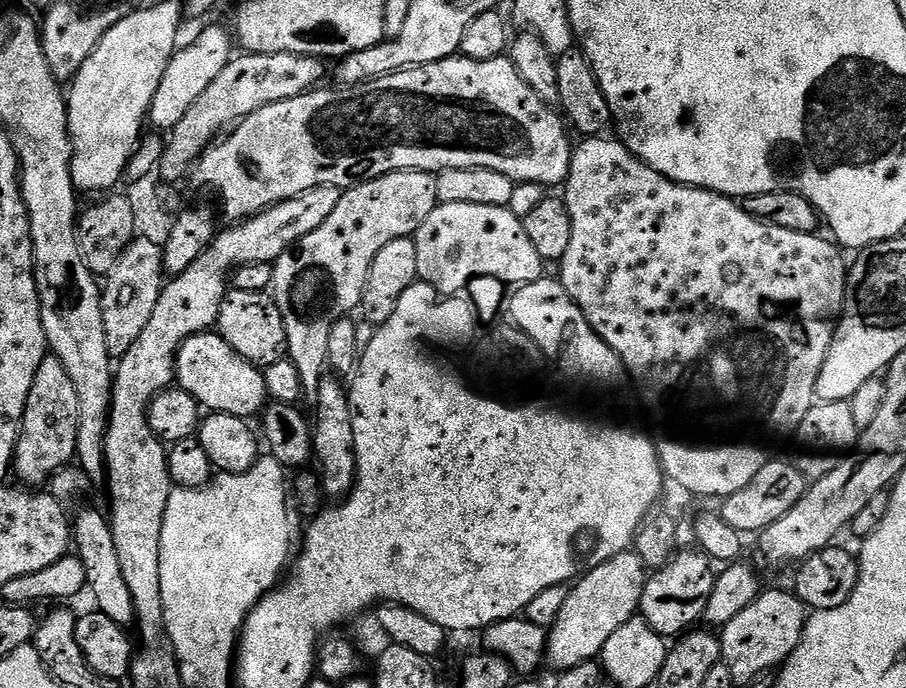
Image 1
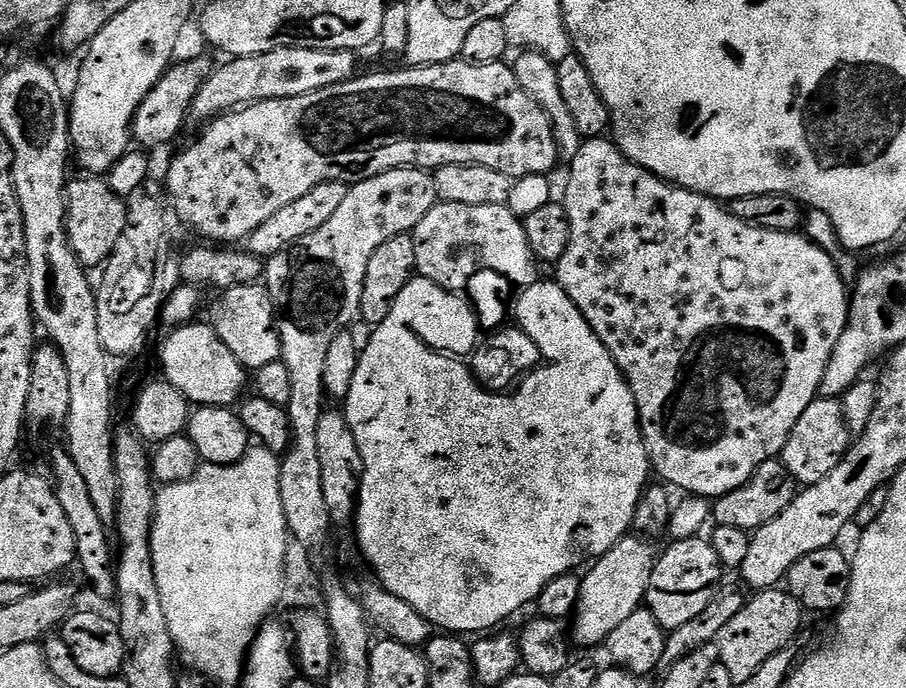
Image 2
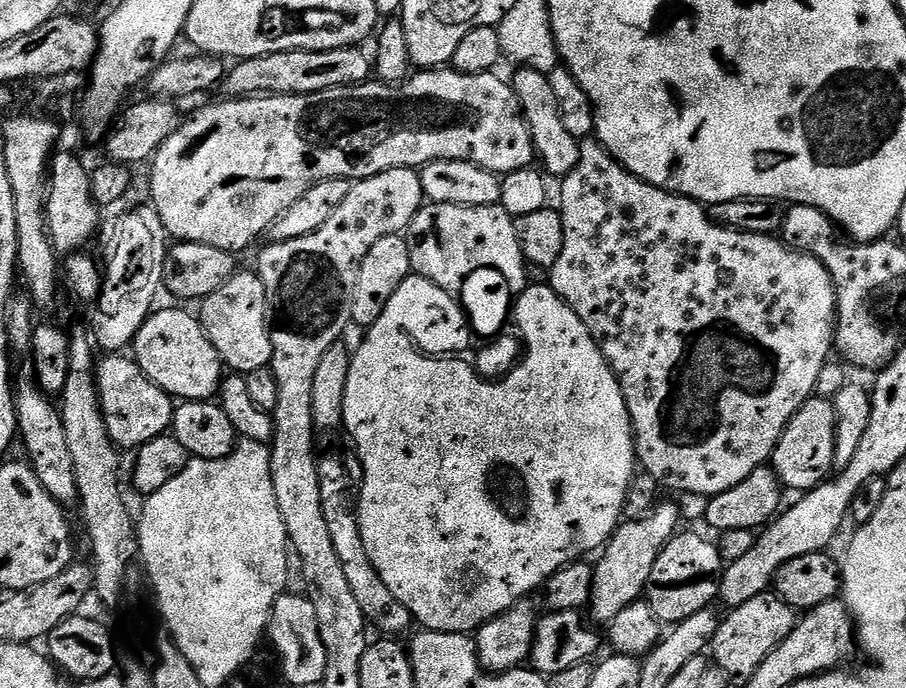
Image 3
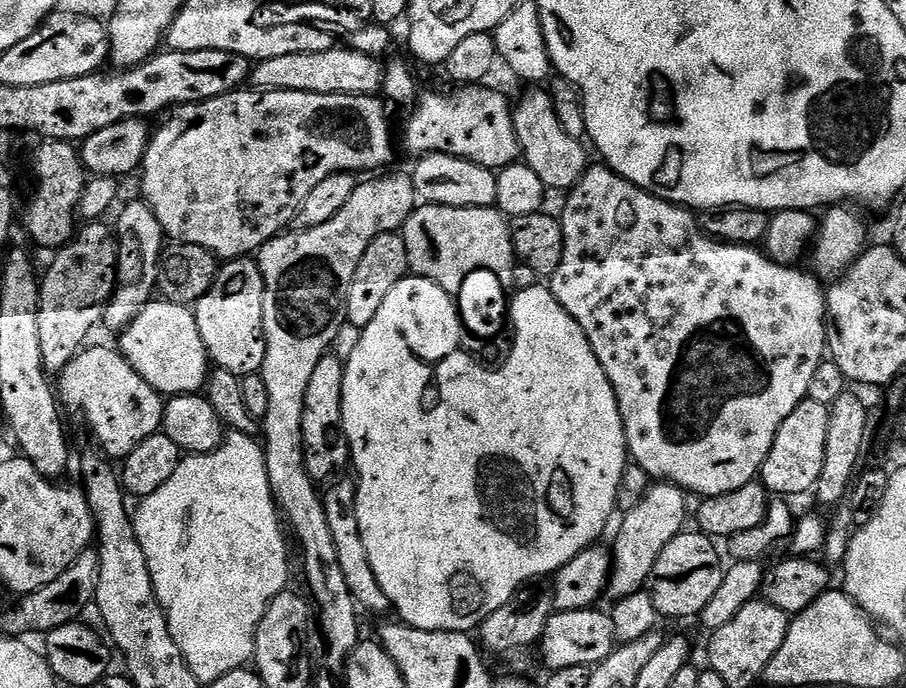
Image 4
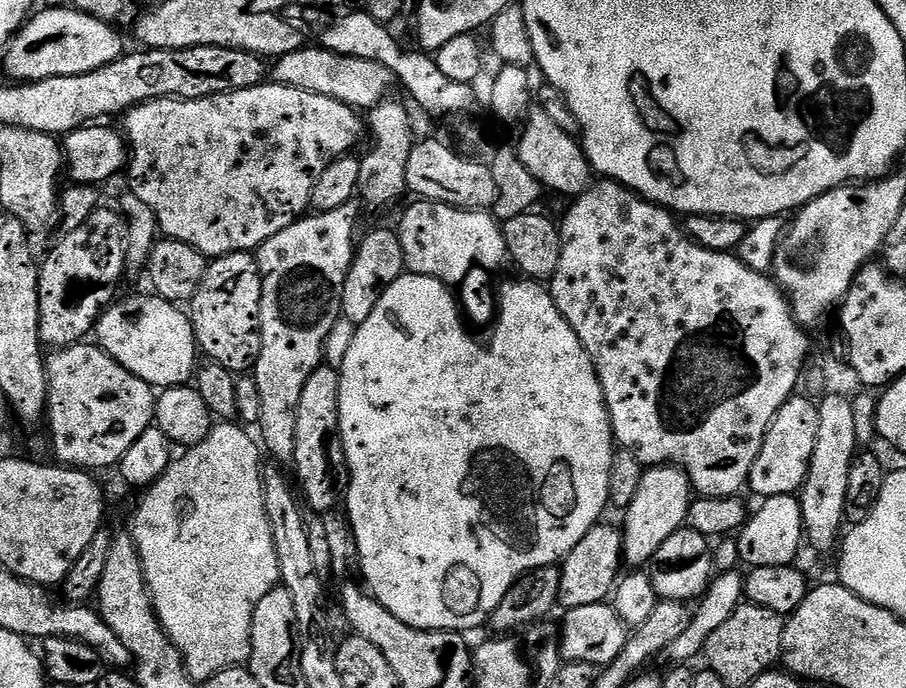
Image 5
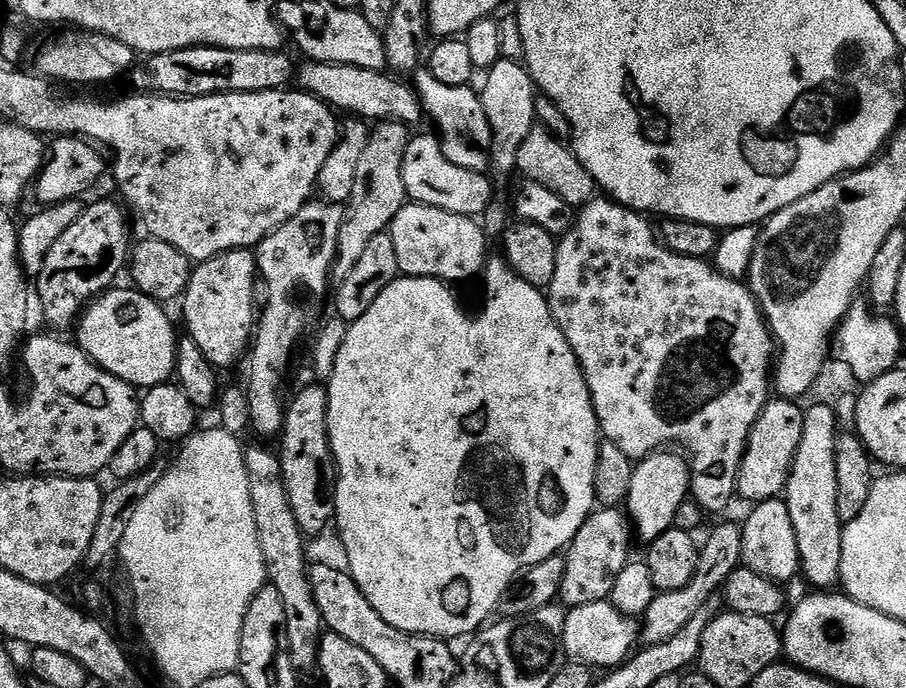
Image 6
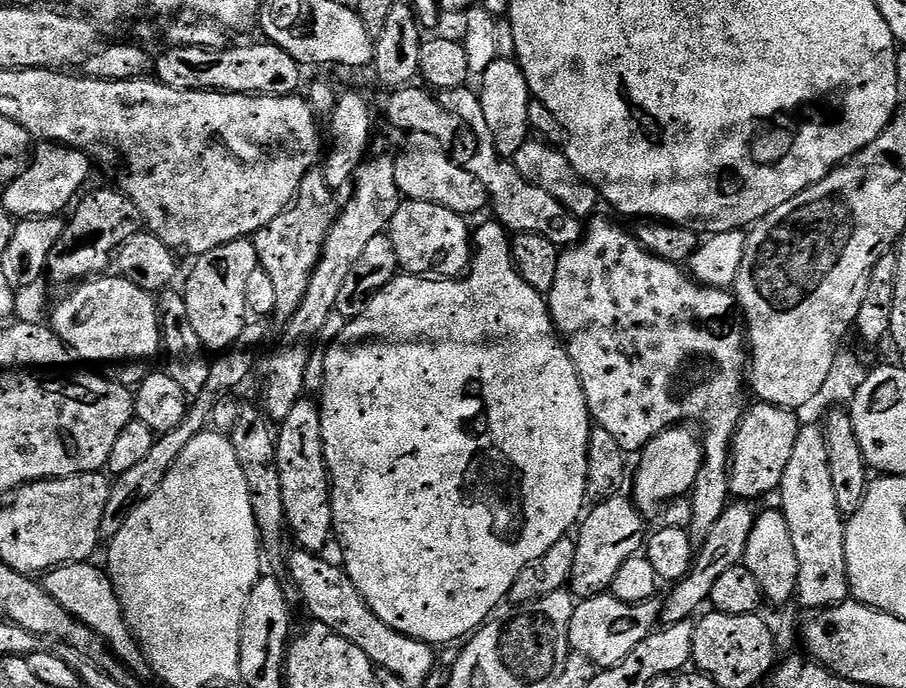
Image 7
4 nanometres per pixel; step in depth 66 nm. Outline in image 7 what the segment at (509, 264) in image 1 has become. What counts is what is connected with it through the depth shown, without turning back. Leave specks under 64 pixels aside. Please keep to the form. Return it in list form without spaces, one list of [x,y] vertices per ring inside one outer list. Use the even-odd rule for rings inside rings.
[[[405,199],[388,224],[387,236],[394,242],[397,265],[407,275],[425,278],[460,278],[467,273],[474,251],[469,221],[446,206]]]

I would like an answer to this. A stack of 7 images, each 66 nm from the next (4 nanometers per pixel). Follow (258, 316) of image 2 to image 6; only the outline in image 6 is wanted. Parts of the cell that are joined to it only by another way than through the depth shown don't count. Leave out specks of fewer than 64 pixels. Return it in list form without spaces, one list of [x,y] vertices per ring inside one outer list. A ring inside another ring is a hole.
[[[239,248],[223,252],[209,260],[199,261],[193,267],[188,289],[184,291],[184,324],[188,327],[187,339],[193,340],[202,354],[212,363],[213,369],[228,368],[236,359],[243,357],[254,336],[254,325],[258,320],[258,269],[256,257],[251,251]]]

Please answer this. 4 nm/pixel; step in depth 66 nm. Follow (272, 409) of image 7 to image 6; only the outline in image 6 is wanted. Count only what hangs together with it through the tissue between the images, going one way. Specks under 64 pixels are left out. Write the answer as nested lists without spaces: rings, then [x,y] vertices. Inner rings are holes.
[[[381,120],[371,125],[366,150],[362,150],[362,159],[358,161],[354,194],[350,194],[344,208],[344,221],[338,234],[336,262],[332,265],[332,276],[337,281],[344,280],[346,274],[354,270],[358,258],[362,258],[362,250],[366,250],[367,244],[378,233],[388,232],[398,210],[409,203],[406,182],[402,182],[402,162],[409,139],[409,125],[399,124],[396,120]]]

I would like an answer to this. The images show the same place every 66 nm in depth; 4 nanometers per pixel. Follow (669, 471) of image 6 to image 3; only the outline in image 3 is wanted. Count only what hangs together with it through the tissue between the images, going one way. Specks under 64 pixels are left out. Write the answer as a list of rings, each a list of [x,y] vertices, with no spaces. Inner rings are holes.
[[[657,503],[641,520],[621,523],[599,553],[600,561],[595,561],[592,573],[590,613],[592,612],[593,621],[601,620],[601,625],[606,626],[615,616],[622,614],[626,606],[645,595],[650,570],[654,570],[654,562],[658,562],[658,554],[662,554],[668,541],[681,527],[679,510],[672,504],[664,503]]]

